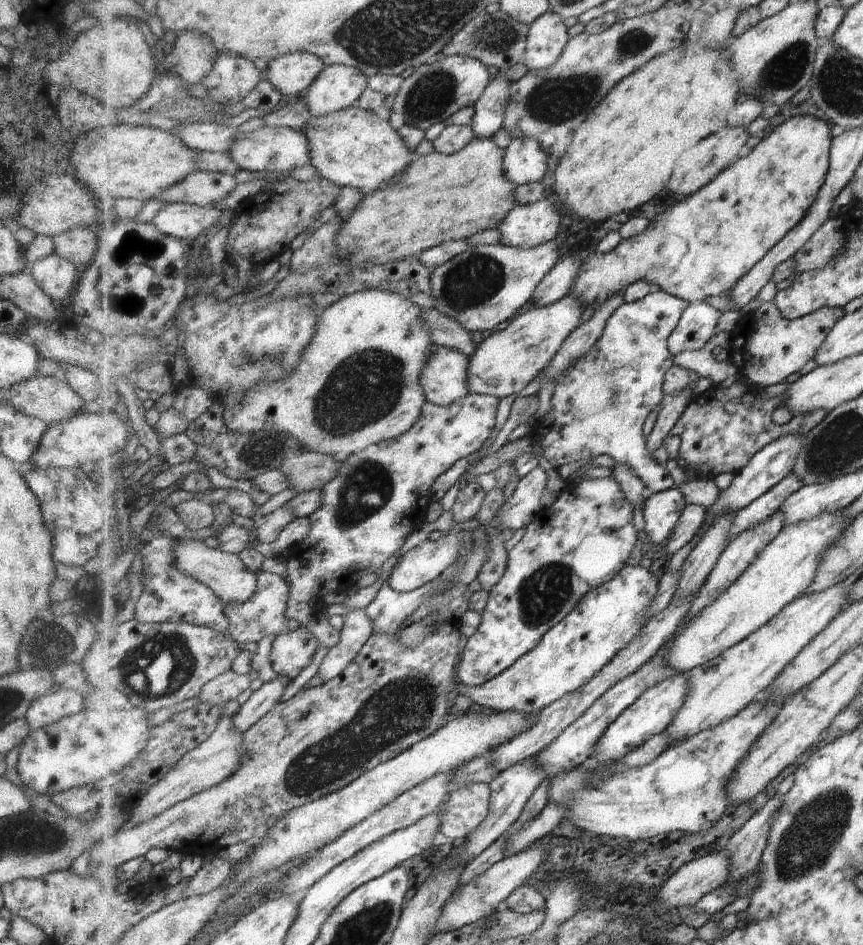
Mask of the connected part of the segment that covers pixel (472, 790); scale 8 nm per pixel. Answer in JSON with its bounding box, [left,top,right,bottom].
[440,783,491,843]

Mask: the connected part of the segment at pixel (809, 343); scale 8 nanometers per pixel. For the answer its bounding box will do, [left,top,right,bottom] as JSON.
[729,300,845,388]

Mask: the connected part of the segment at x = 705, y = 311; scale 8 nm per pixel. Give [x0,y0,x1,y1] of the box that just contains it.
[669,301,721,355]

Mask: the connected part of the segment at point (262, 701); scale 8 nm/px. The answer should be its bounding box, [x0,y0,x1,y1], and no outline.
[232,675,291,735]

